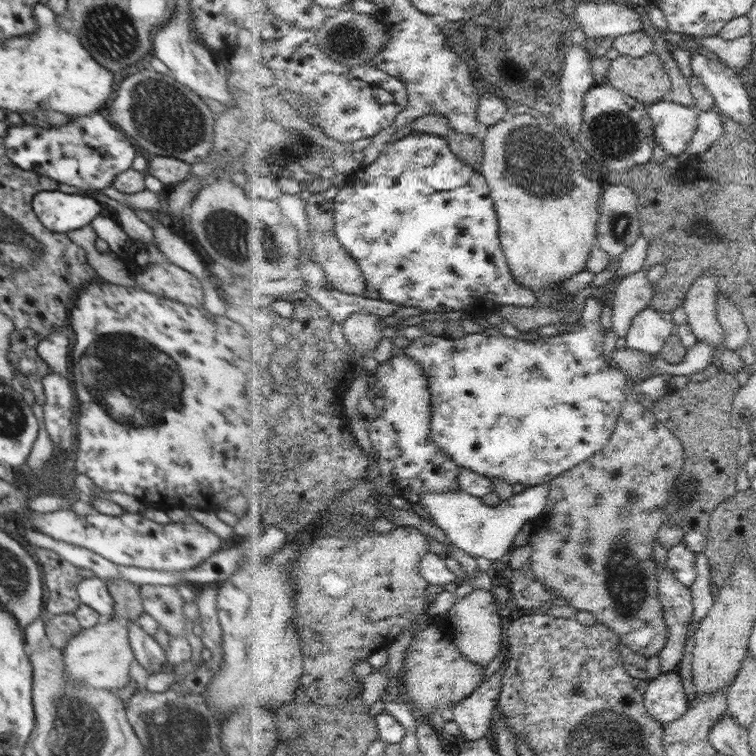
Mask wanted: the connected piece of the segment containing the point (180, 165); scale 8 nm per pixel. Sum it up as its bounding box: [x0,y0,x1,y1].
[145,156,191,189]

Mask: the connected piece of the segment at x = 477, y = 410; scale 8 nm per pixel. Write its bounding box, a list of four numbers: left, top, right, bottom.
[405,297,635,488]

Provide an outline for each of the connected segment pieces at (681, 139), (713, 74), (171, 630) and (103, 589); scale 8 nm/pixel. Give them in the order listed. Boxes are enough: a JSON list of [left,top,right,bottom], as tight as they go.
[[650,99,700,155],[690,48,754,129],[141,585,186,637],[76,577,115,620]]

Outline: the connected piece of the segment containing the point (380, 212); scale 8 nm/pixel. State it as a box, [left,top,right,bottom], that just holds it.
[335,131,540,318]

